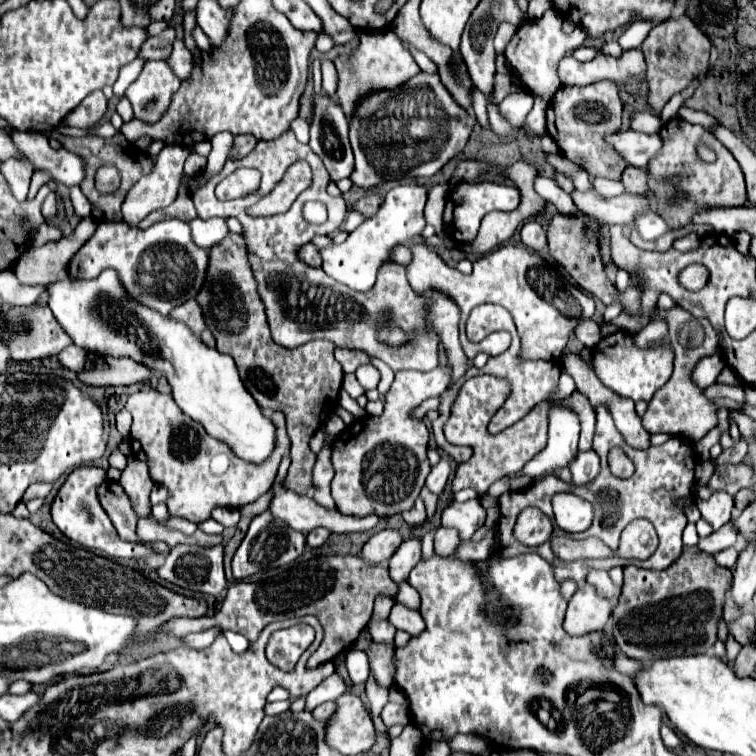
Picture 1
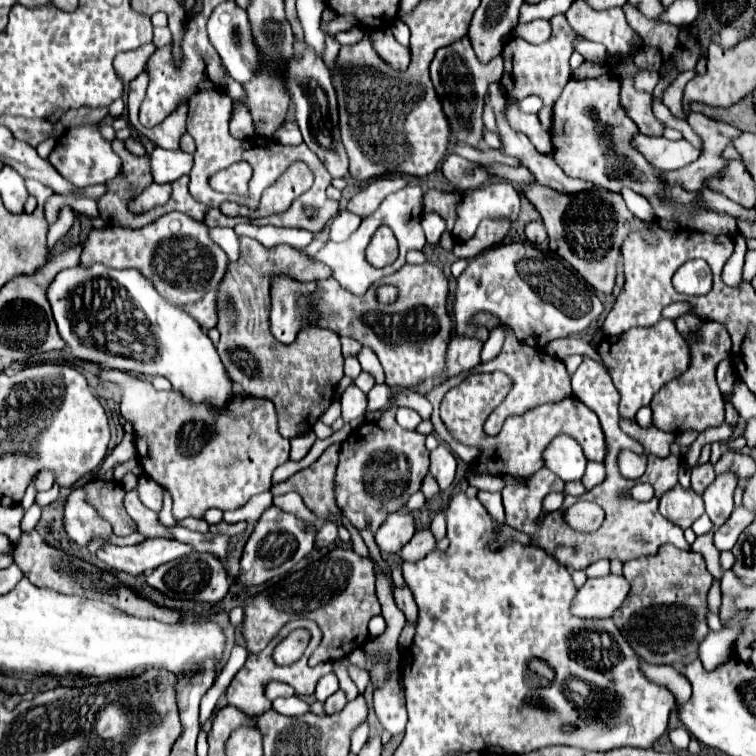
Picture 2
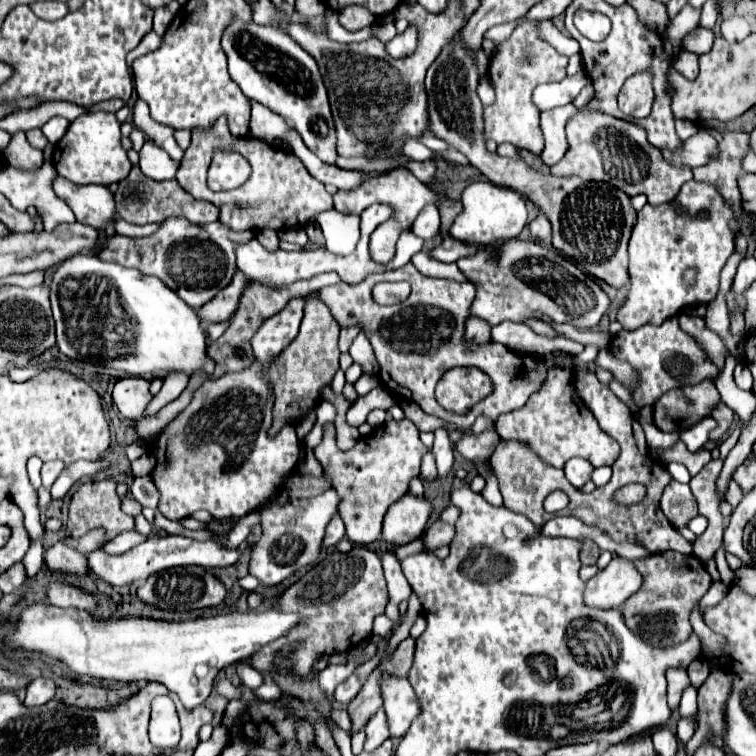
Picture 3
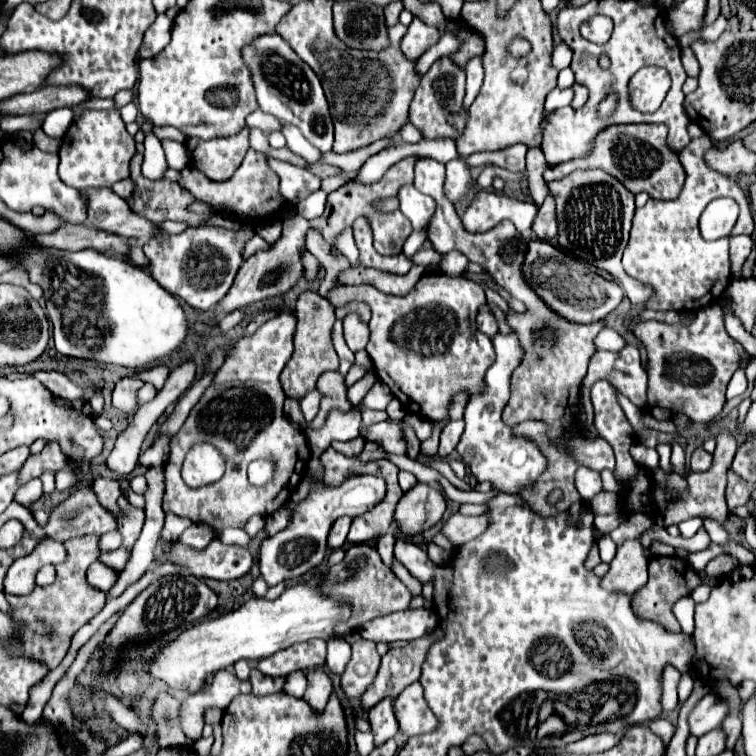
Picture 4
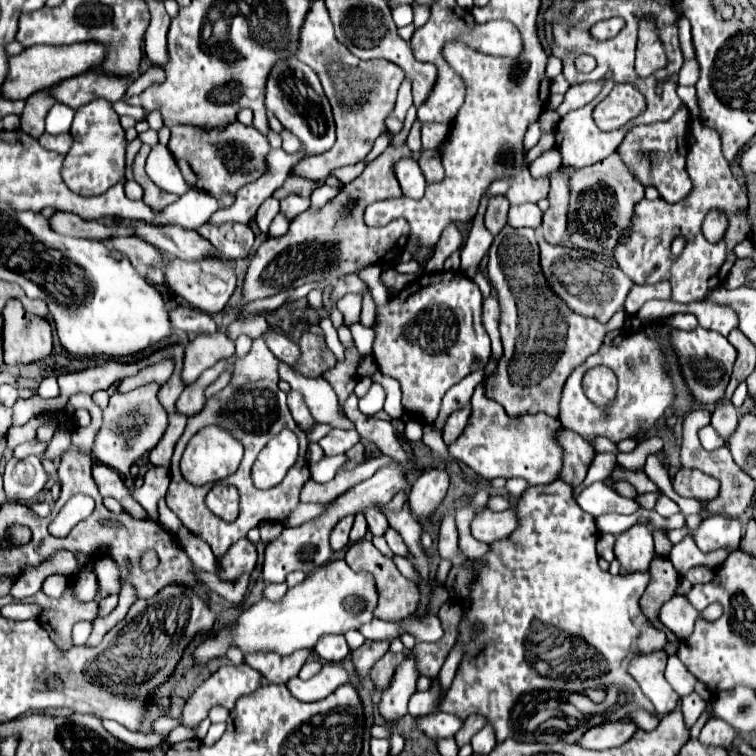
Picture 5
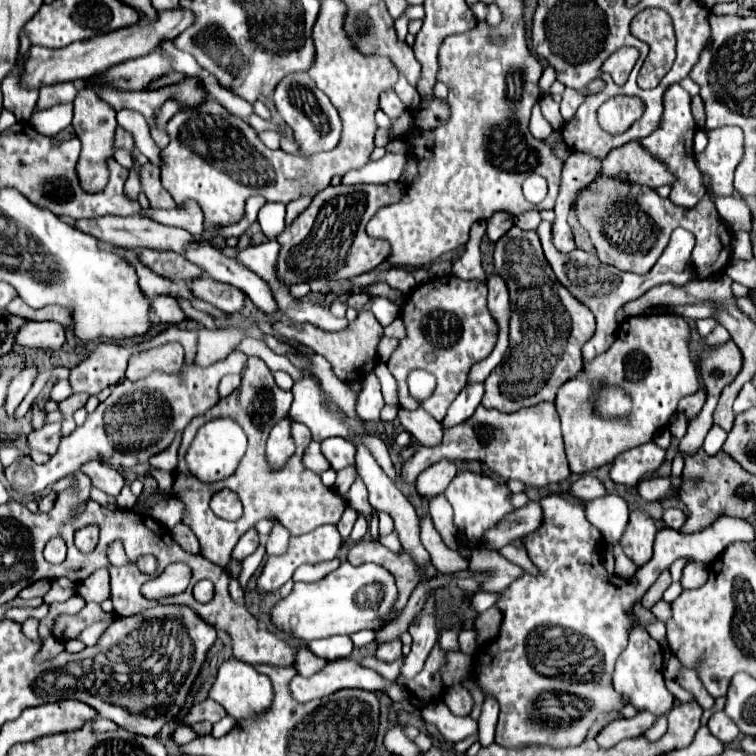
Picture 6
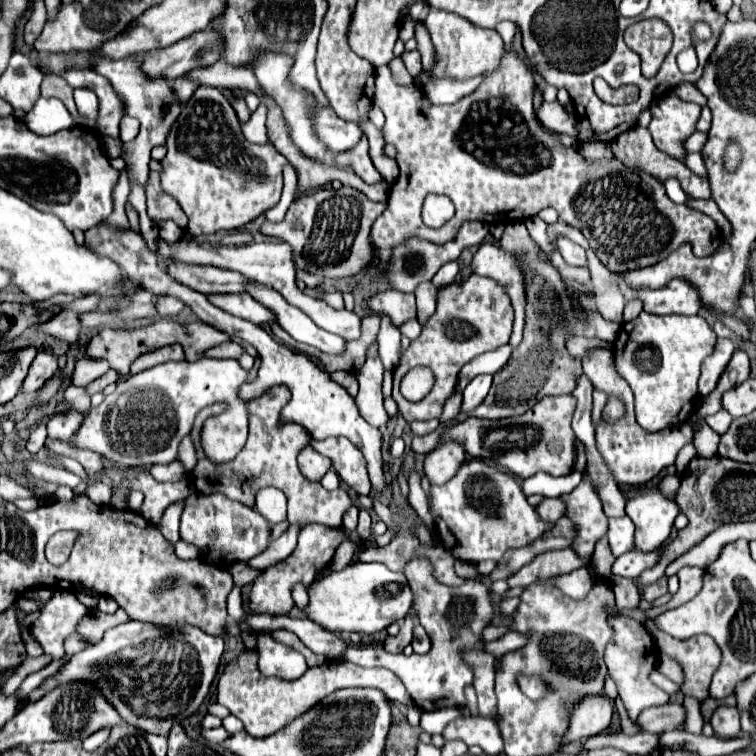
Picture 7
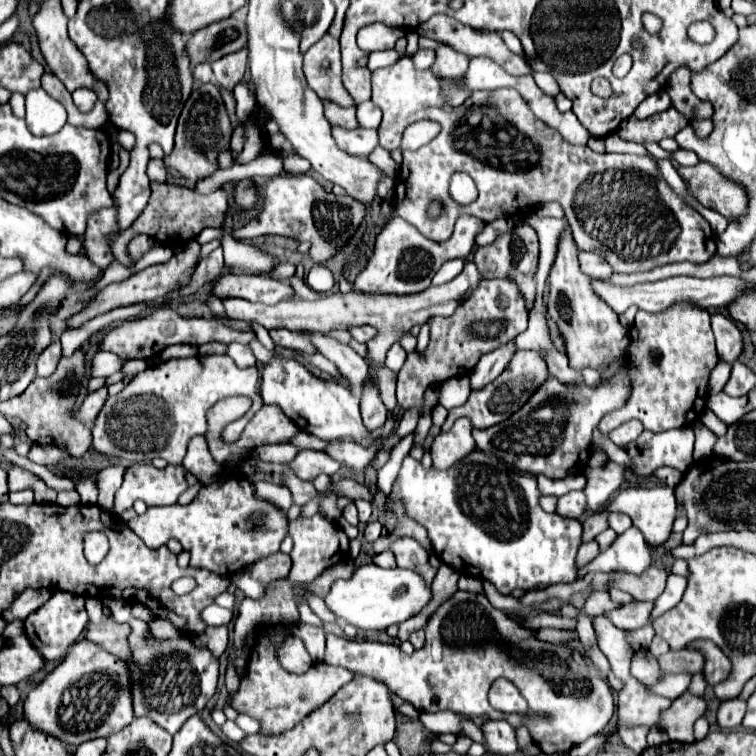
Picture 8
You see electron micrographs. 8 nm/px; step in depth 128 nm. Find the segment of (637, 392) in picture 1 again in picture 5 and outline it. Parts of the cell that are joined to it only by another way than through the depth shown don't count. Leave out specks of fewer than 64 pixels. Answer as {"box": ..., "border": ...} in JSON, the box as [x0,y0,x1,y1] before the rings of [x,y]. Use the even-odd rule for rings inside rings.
{"box":[670,326,736,404],"border":[[[696,326],[692,332],[682,332],[682,330],[672,330],[670,340],[676,342],[672,344],[676,356],[678,356],[678,366],[682,370],[684,382],[694,396],[696,402],[700,404],[710,404],[718,402],[720,396],[724,396],[724,388],[728,386],[732,364],[736,360],[736,348],[718,332],[706,330],[702,326]]]}

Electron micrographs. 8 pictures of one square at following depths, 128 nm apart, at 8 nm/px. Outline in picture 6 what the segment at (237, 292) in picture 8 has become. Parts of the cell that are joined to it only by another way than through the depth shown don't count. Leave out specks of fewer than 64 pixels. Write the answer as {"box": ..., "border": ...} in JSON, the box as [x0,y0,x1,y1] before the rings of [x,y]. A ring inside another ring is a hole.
{"box":[140,248,204,280],"border":[[[146,248],[140,250],[140,260],[144,260],[144,264],[152,268],[152,272],[168,280],[194,280],[204,274],[196,264],[192,264],[178,252],[156,252],[152,248]]]}

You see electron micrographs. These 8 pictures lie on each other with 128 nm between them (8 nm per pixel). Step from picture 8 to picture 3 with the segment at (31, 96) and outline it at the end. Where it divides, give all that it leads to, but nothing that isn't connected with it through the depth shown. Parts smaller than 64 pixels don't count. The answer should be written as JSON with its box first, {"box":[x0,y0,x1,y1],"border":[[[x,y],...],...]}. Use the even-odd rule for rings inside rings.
{"box":[42,118,70,144],"border":[[[52,118],[52,120],[48,120],[42,126],[42,132],[46,134],[46,138],[48,138],[50,144],[56,144],[64,136],[64,132],[68,130],[68,126],[70,126],[70,122],[66,118]]]}

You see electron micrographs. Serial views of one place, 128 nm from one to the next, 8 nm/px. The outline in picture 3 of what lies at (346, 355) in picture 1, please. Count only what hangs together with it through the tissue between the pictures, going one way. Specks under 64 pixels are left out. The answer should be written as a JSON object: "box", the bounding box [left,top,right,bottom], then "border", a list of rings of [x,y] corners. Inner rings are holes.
{"box":[338,325,360,353],"border":[[[356,325],[340,329],[338,346],[341,353],[348,352],[350,345],[360,331],[360,327]]]}

